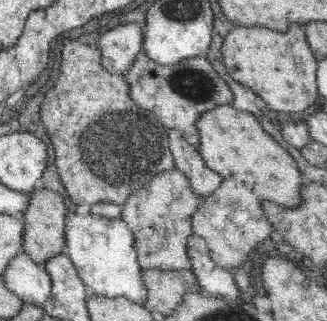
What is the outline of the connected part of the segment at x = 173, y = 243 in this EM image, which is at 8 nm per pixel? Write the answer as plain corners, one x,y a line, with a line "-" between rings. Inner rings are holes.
178,168
156,175
148,186
142,186
128,196
121,206
120,218
134,233
136,252
143,269
192,270
188,255
188,238
193,235
190,220
200,200
201,197
190,186
188,177

